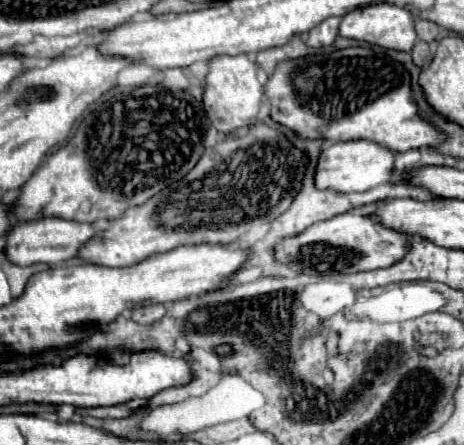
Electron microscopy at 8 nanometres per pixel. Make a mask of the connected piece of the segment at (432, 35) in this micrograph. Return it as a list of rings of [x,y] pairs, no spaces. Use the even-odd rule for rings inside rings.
[[[416,19],[416,33],[418,33],[418,39],[426,41],[426,43],[432,43],[436,41],[438,37],[438,31],[440,27],[432,21],[424,21],[424,19]]]

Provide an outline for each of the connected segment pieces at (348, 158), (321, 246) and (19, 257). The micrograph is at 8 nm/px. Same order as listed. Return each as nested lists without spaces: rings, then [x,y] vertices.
[[[346,141],[346,143],[328,143],[320,155],[316,169],[316,187],[334,189],[342,193],[362,193],[378,185],[392,183],[396,171],[396,153],[388,147],[374,141]]]
[[[354,209],[348,213],[340,213],[328,221],[314,223],[308,231],[302,231],[296,237],[282,239],[276,245],[276,259],[296,273],[306,275],[338,275],[338,273],[360,273],[392,267],[404,259],[410,251],[412,235],[404,231],[396,231],[392,227],[384,227],[374,213],[368,209]]]
[[[42,217],[34,221],[20,221],[14,225],[14,229],[8,233],[8,245],[6,255],[12,263],[26,267],[34,263],[48,263],[58,265],[72,259],[78,259],[80,247],[96,235],[96,229],[90,223],[78,223],[78,221],[66,221],[60,217]]]

